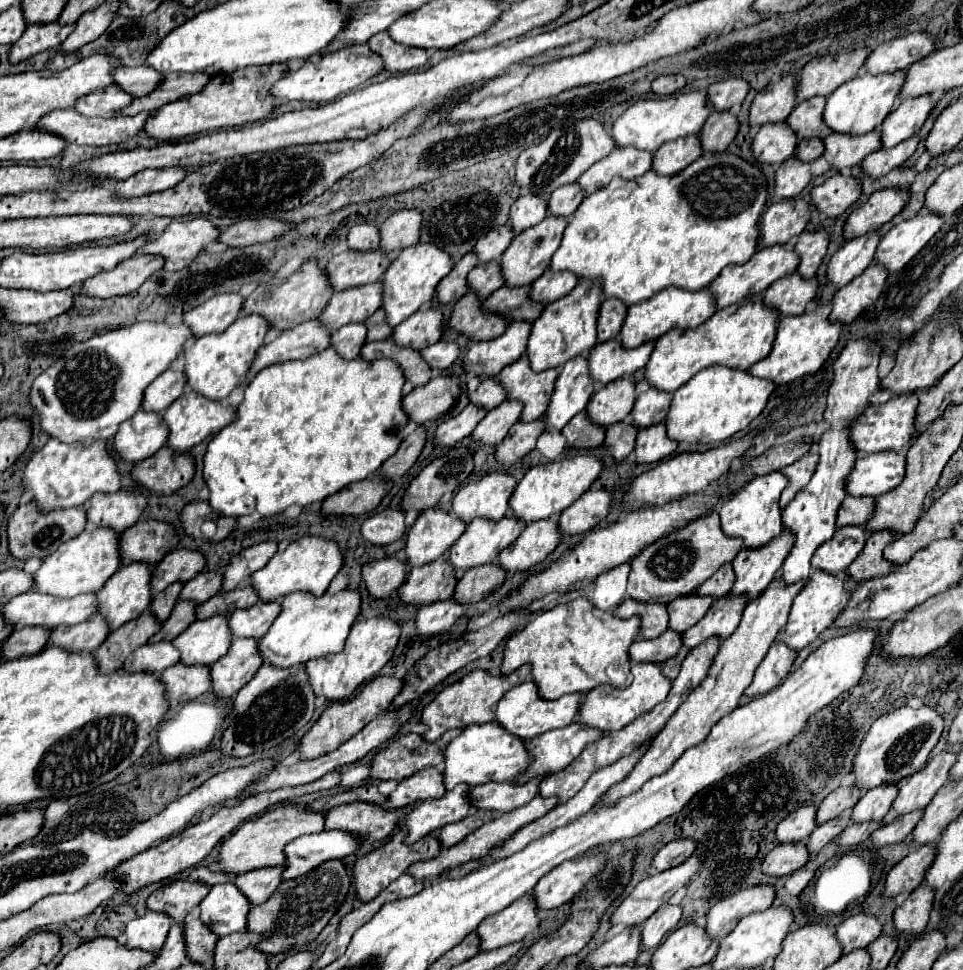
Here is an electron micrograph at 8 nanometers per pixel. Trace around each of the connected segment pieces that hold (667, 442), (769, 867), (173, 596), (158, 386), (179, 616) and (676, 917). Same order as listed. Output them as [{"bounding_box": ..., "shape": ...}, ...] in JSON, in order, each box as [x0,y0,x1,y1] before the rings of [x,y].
[{"bounding_box":[635,424,677,464],"shape":[[[655,424],[649,428],[641,428],[635,442],[635,460],[639,464],[653,464],[659,460],[665,460],[669,454],[673,454],[677,448],[677,442],[673,442],[667,436],[665,424]]]},{"bounding_box":[763,844,809,876],"shape":[[[779,844],[763,860],[763,872],[771,876],[787,876],[809,862],[807,844]]]},{"bounding_box":[151,582,183,622],"shape":[[[175,582],[171,586],[167,586],[163,592],[157,592],[151,604],[151,612],[157,616],[159,622],[165,622],[175,606],[175,602],[179,600],[179,592],[183,588],[183,582]]]},{"bounding_box":[143,370,187,412],"shape":[[[165,370],[151,386],[145,390],[143,408],[149,412],[163,412],[167,410],[185,390],[187,376],[177,370]]]},{"bounding_box":[151,600,197,642],"shape":[[[181,600],[177,602],[171,618],[163,624],[161,632],[155,634],[151,638],[151,642],[159,642],[159,640],[171,640],[171,638],[177,638],[191,622],[195,622],[195,608],[197,604],[195,602],[189,602],[189,600]]]},{"bounding_box":[641,904,683,950],"shape":[[[673,904],[661,906],[661,908],[643,924],[643,928],[641,928],[641,938],[643,938],[641,944],[643,944],[643,950],[657,946],[657,944],[661,942],[661,938],[679,924],[681,912],[683,912],[683,910],[681,910],[679,904],[677,904],[677,906],[673,906]]]}]

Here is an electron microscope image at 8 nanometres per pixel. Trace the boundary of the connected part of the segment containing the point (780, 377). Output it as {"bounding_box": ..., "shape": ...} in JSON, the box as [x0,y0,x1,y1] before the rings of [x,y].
{"bounding_box":[749,304,843,384],"shape":[[[831,304],[817,306],[815,310],[803,312],[799,316],[781,316],[771,354],[759,360],[757,364],[753,364],[749,368],[749,374],[773,380],[777,384],[791,382],[795,378],[801,378],[803,374],[815,374],[823,366],[823,362],[829,358],[831,350],[837,346],[841,330],[843,330],[843,324],[831,322],[829,314],[831,314]]]}

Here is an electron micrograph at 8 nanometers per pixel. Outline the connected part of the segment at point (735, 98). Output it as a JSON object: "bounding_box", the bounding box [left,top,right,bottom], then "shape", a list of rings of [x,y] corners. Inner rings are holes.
{"bounding_box":[707,78,749,110],"shape":[[[727,78],[711,84],[707,92],[709,92],[709,102],[713,104],[715,110],[731,110],[743,104],[749,92],[749,82],[743,78]]]}

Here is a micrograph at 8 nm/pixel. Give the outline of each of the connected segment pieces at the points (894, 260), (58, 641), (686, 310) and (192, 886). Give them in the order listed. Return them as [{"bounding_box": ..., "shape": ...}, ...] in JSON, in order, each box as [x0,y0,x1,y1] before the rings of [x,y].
[{"bounding_box":[875,212,943,274],"shape":[[[921,212],[909,220],[895,224],[881,240],[875,262],[887,266],[891,274],[899,272],[943,226],[943,216]]]},{"bounding_box":[51,614,111,652],"shape":[[[101,614],[91,616],[85,622],[79,622],[75,626],[59,626],[51,632],[53,646],[65,648],[69,652],[93,652],[103,644],[103,638],[107,638],[111,628],[107,626],[105,618]]]},{"bounding_box":[621,286,717,348],"shape":[[[669,286],[667,290],[661,290],[659,294],[655,294],[655,298],[649,298],[647,302],[639,302],[639,306],[629,306],[629,312],[621,330],[621,342],[625,348],[635,348],[647,340],[655,340],[667,334],[671,328],[697,328],[715,312],[717,312],[717,306],[709,288],[689,292],[689,290],[679,290],[677,286]]]},{"bounding_box":[147,880,209,924],"shape":[[[173,880],[147,898],[147,910],[163,912],[177,924],[183,922],[189,910],[193,910],[205,896],[209,886],[199,886],[191,880]]]}]

